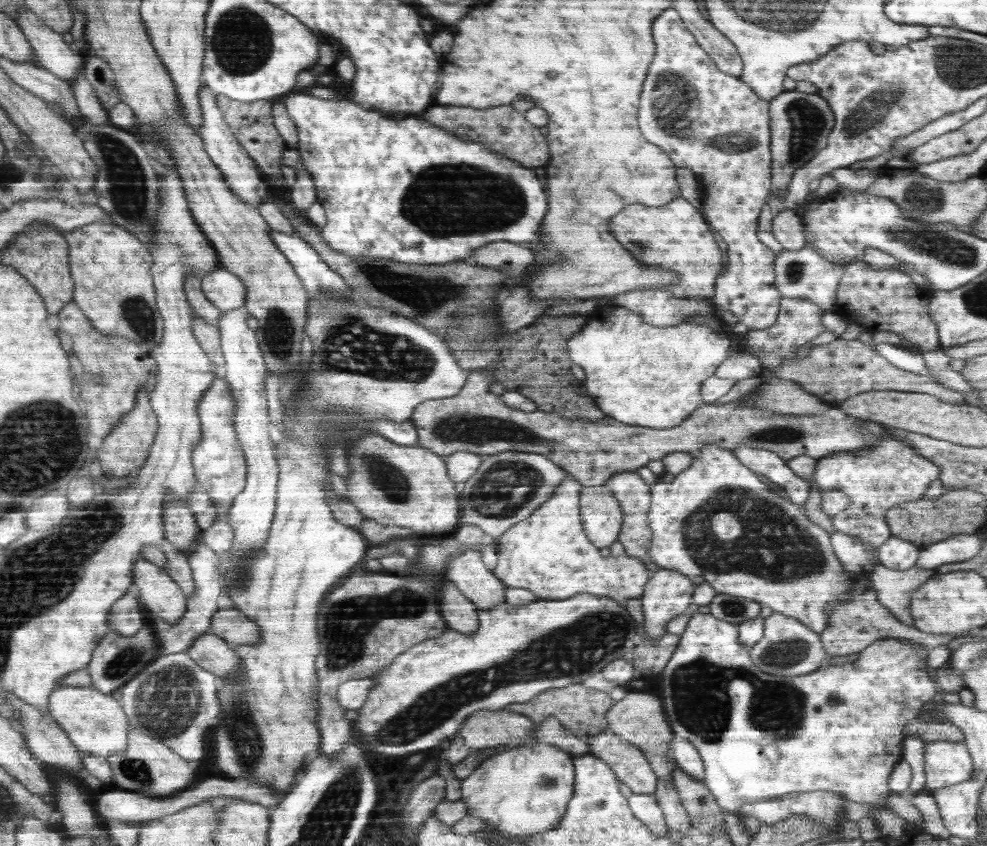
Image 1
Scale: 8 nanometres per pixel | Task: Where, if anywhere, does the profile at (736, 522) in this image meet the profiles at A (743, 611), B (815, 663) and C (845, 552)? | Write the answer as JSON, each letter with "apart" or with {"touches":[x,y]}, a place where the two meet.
{"A":{"touches":[741,596]},"B":{"touches":[798,620]},"C":{"touches":[833,552]}}

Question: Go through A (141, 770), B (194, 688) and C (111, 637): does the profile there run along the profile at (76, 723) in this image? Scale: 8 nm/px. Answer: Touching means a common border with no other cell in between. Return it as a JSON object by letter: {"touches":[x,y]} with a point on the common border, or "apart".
{"A":{"touches":[124,750]},"B":{"touches":[126,714]},"C":{"touches":[100,691]}}

